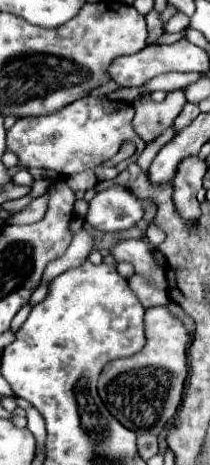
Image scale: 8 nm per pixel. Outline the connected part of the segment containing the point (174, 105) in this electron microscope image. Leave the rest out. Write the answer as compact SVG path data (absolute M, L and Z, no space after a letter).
M183 90L169 92L163 102L151 100L149 92L143 92L141 98L133 102L135 108L135 118L133 118L133 128L135 132L145 140L151 142L155 140L165 128L173 124L177 114L181 112L185 104L185 94Z

